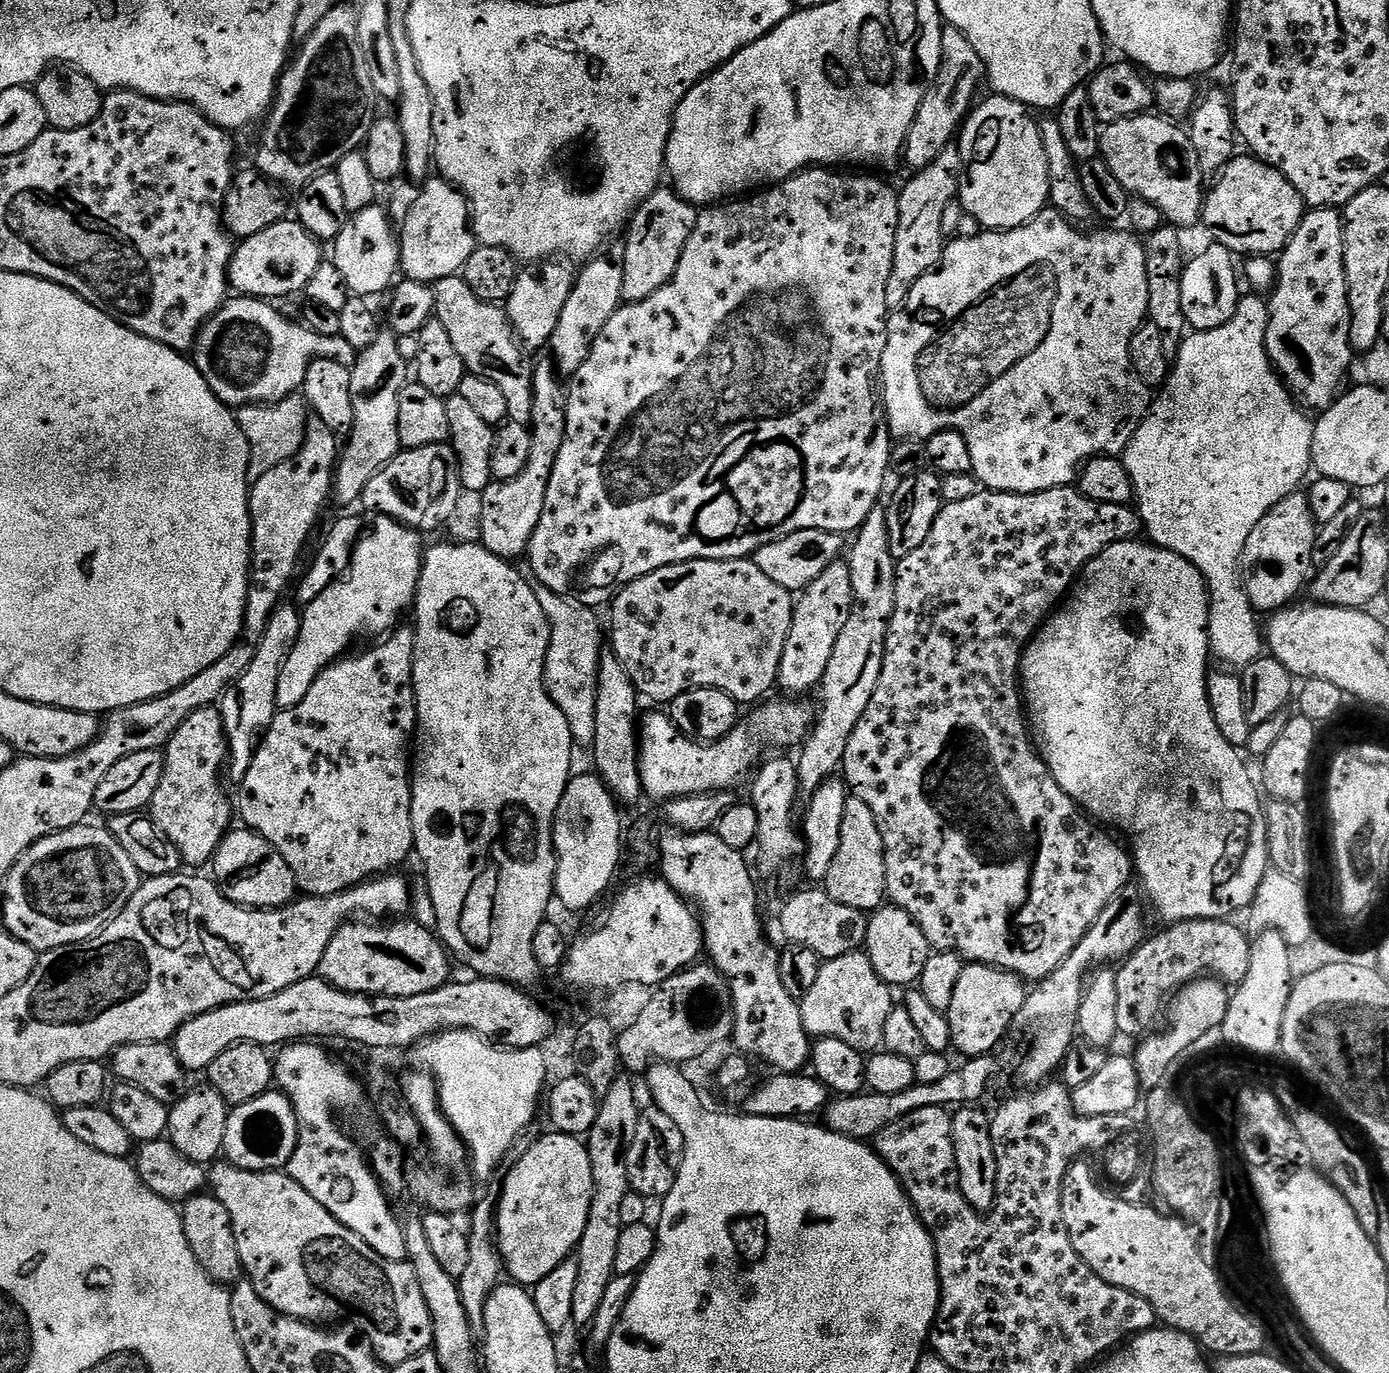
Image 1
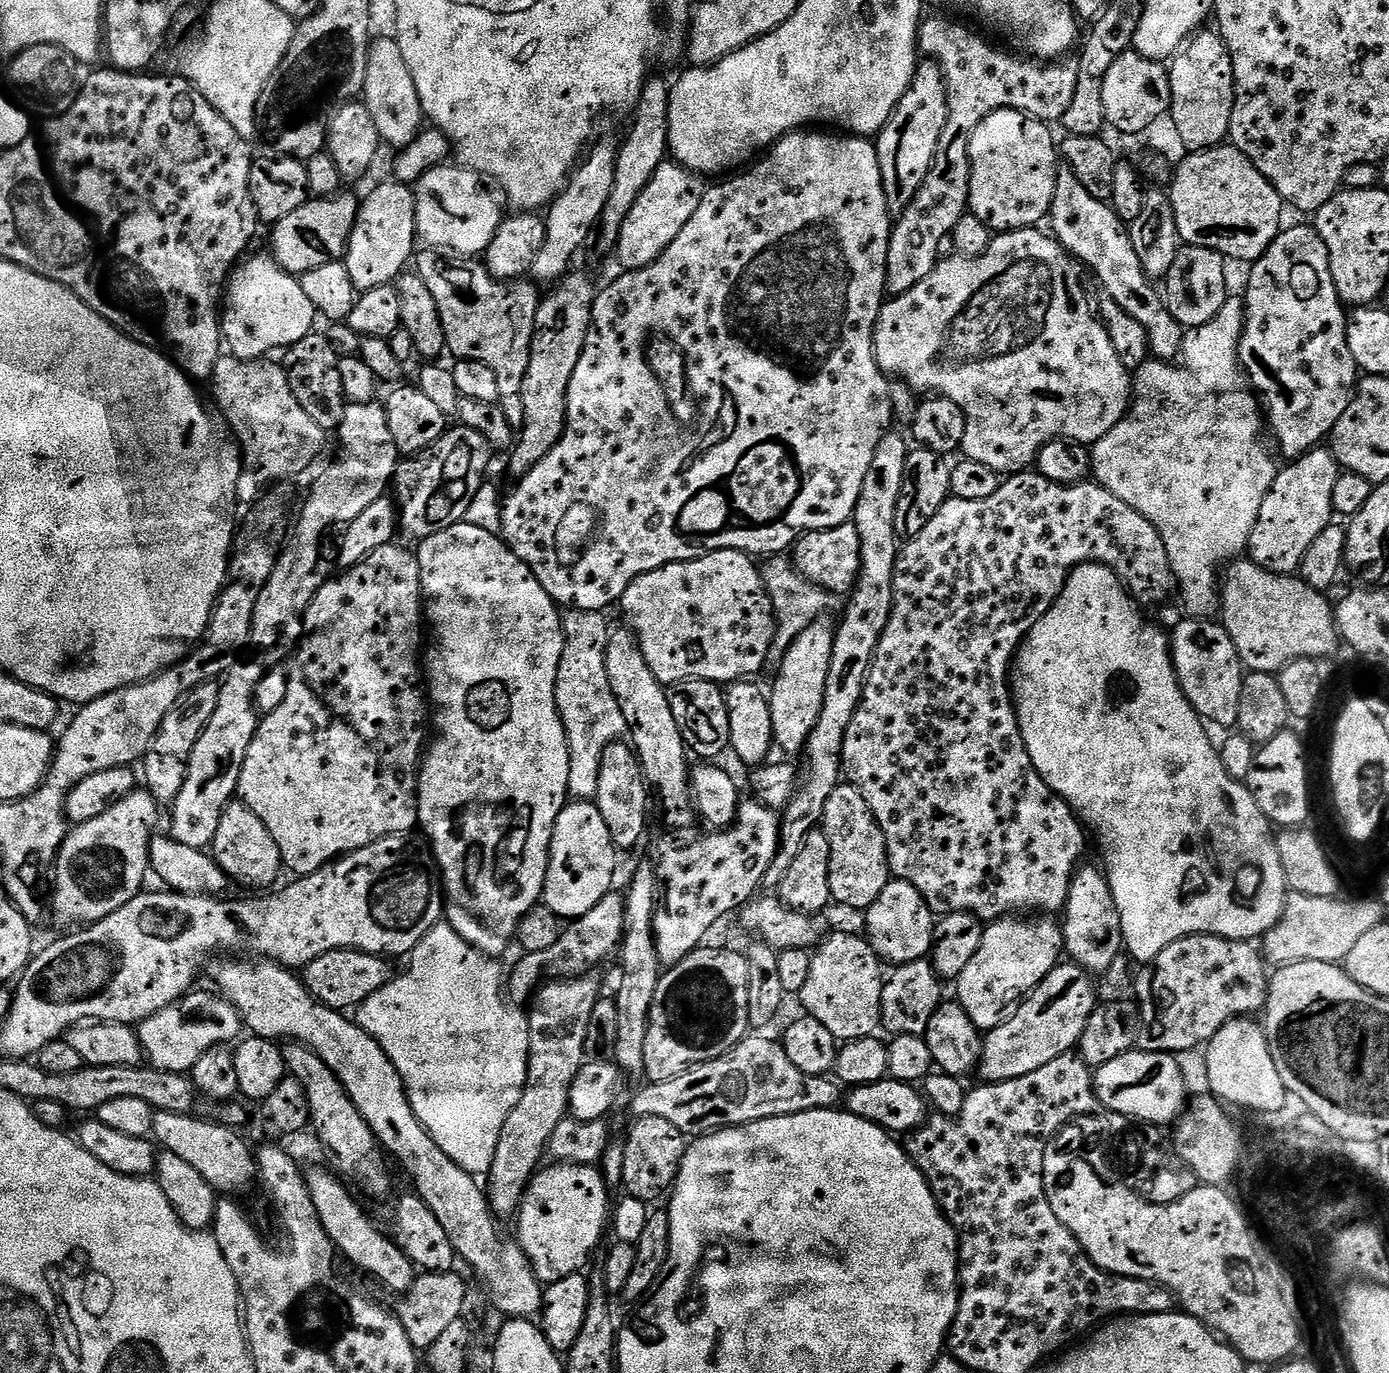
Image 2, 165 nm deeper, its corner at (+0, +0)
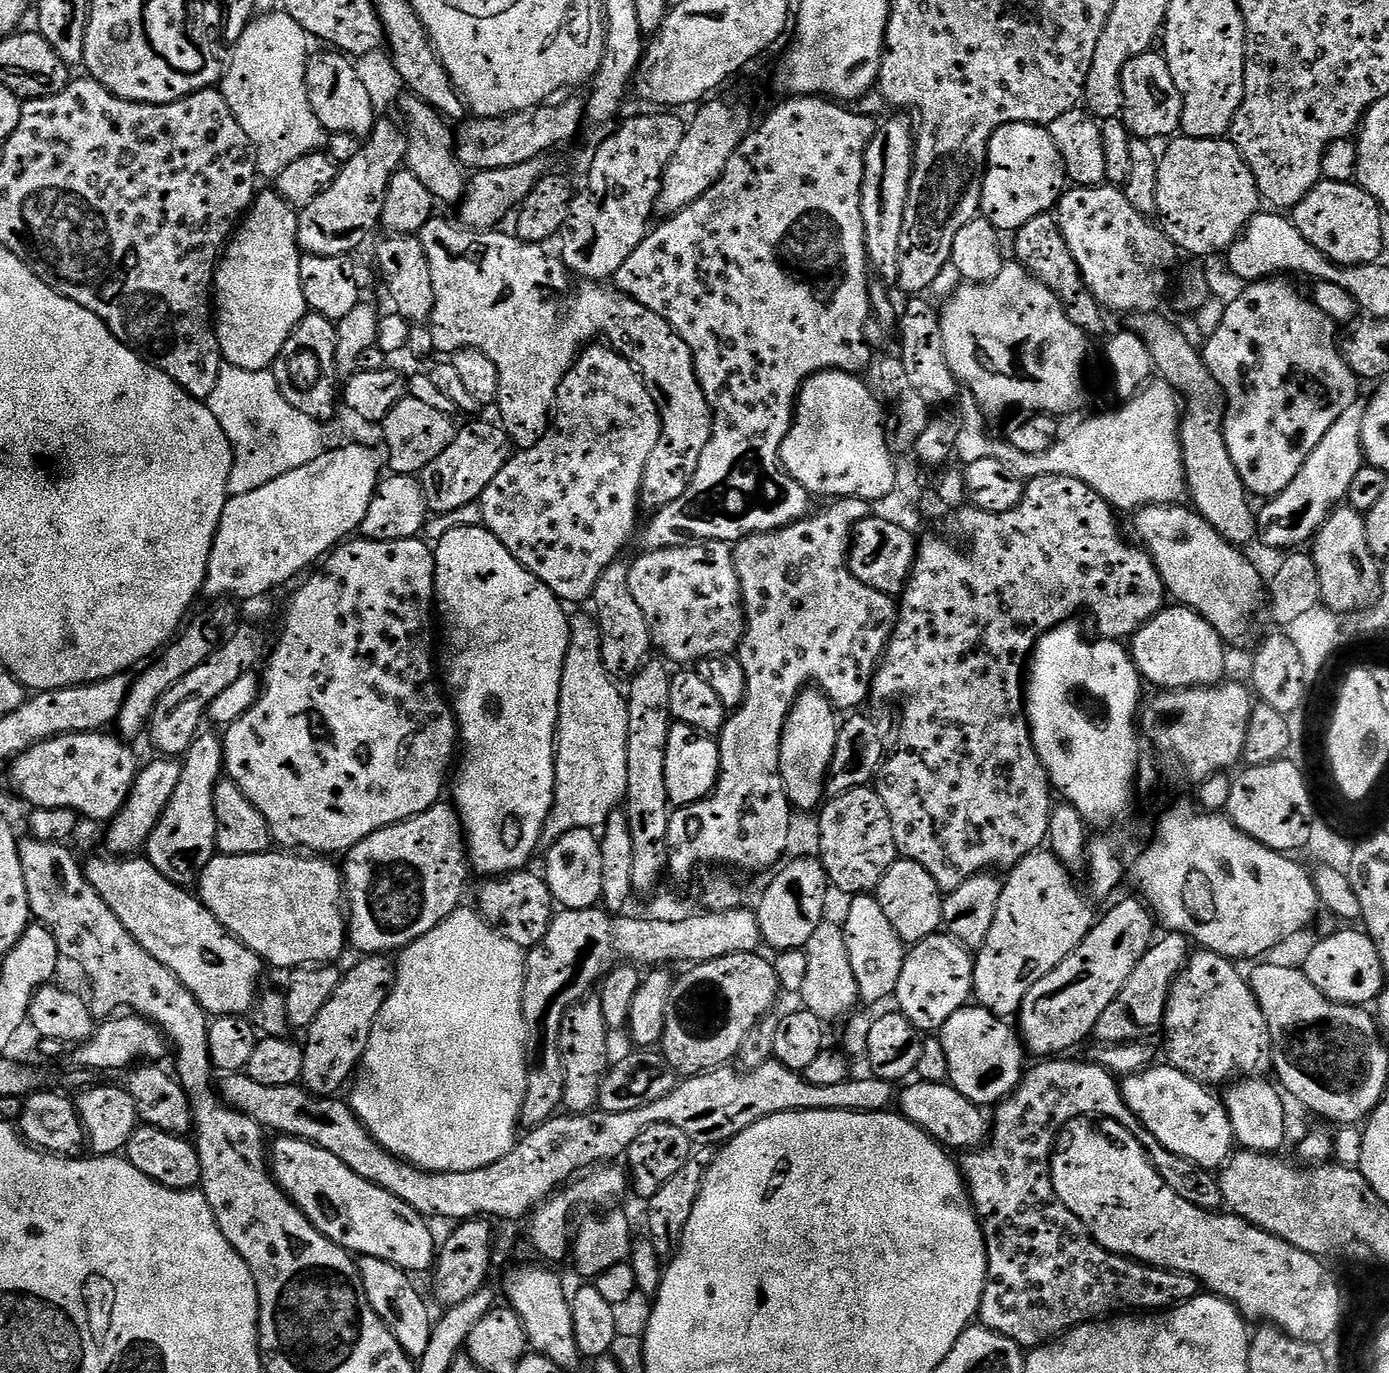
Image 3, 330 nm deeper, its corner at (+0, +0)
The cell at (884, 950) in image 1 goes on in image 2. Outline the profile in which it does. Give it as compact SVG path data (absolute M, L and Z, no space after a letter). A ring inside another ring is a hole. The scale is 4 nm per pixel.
M895 878L889 879L886 890L882 890L882 894L878 894L878 902L871 904L865 911L864 916L867 928L866 939L885 965L909 964L915 960L923 960L931 953L932 939L936 936L938 920L930 910L926 898L922 898L922 894L918 890L914 890L914 886L910 886L910 882Z

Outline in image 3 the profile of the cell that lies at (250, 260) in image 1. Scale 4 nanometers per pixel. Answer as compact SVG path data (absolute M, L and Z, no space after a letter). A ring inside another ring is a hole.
M377 119L372 132L361 143L358 155L339 169L332 187L318 194L310 206L298 212L298 244L309 256L348 256L368 240L375 228L381 227L383 203L393 173L404 164L408 145L405 129L392 120Z

